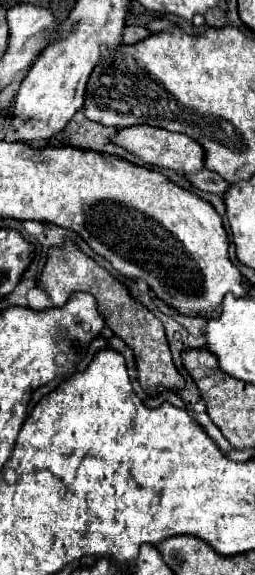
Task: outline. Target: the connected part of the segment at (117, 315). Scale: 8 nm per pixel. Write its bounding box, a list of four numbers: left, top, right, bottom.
[38,238,184,390]

